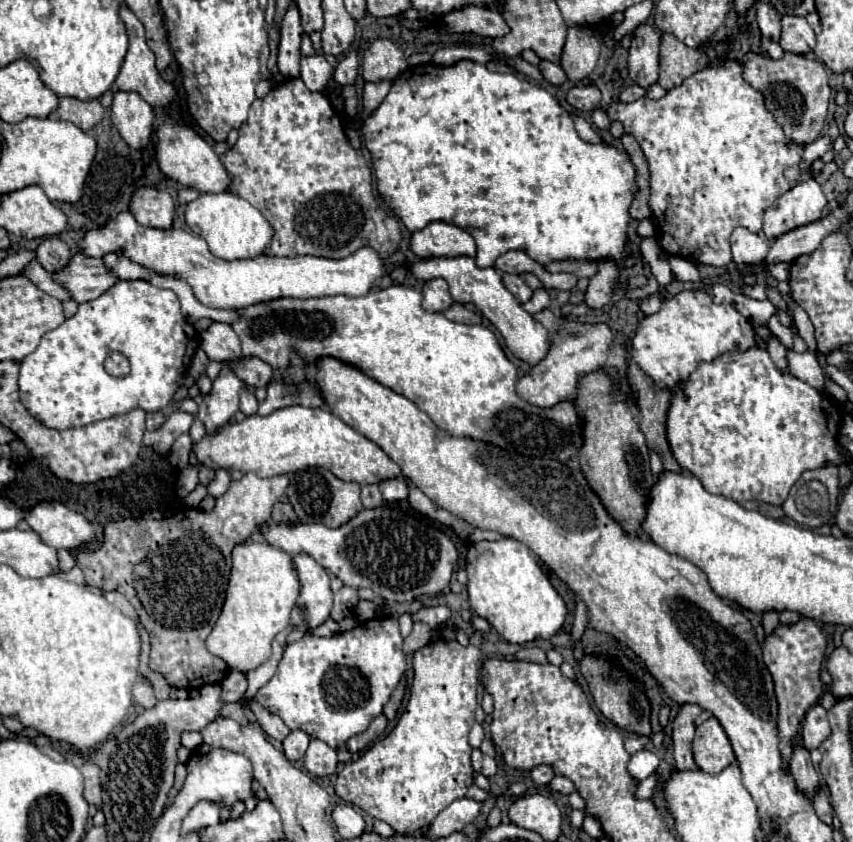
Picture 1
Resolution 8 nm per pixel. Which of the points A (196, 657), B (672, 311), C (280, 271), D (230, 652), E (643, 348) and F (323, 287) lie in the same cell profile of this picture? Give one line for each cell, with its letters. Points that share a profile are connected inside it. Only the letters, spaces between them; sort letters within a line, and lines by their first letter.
A
B E
C F
D

